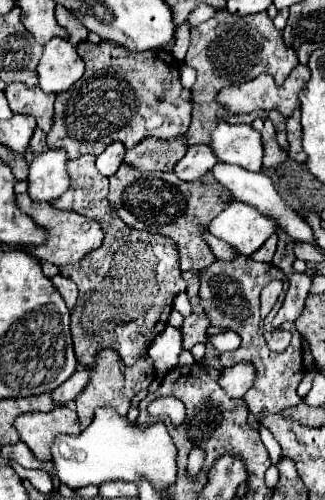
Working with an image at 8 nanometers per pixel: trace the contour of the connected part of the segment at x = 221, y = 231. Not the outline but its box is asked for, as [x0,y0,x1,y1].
[207,202,277,256]

